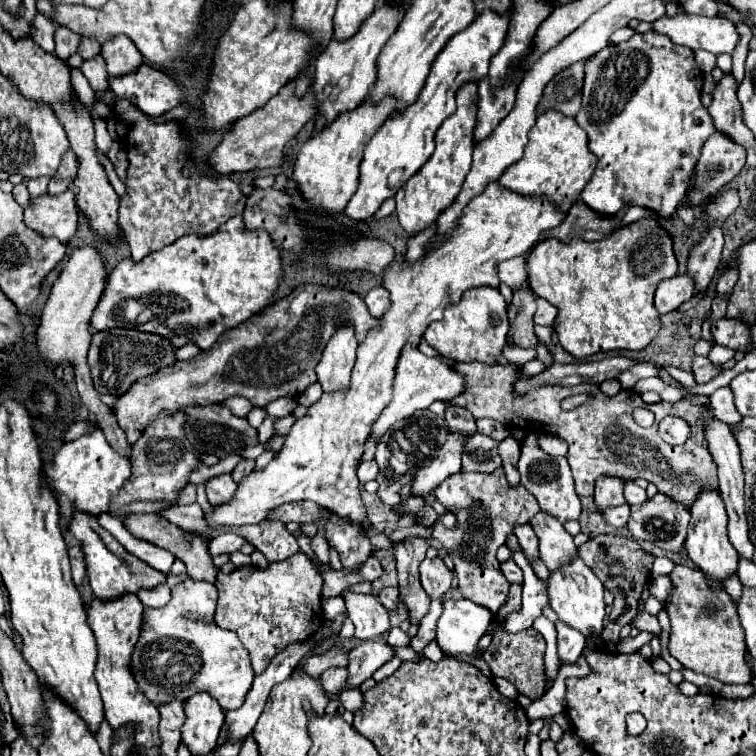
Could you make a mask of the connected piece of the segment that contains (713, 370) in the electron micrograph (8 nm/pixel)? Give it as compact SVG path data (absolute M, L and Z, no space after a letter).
M694 356L692 358L692 372L696 384L706 384L710 378L714 378L718 372L722 372L720 366L712 366L704 356Z

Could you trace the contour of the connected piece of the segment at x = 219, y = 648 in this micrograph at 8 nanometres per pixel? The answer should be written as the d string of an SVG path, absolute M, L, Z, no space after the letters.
M188 578L182 584L172 588L172 600L166 606L146 608L142 636L132 652L132 672L140 690L146 694L146 698L152 704L160 706L174 698L186 700L192 694L204 692L204 690L212 690L212 698L224 700L224 710L236 710L240 708L240 704L244 704L244 696L248 694L248 688L252 686L252 680L254 680L250 656L236 634L216 626L214 622L216 600L218 600L218 592L214 584Z

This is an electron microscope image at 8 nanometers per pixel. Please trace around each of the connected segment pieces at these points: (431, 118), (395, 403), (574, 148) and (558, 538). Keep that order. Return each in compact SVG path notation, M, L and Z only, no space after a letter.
M484 10L482 16L478 16L468 28L458 32L446 48L438 54L438 58L432 64L430 76L426 78L426 84L418 96L418 100L408 106L400 116L394 116L386 120L380 130L372 136L364 150L364 158L360 164L360 184L356 194L350 198L350 202L344 208L344 214L356 222L368 220L384 200L392 198L398 188L416 174L424 162L434 152L434 134L440 128L440 124L456 110L456 90L470 80L480 80L488 74L490 58L502 48L506 32L508 32L510 12L504 16Z
M408 344L402 350L402 356L398 360L398 368L396 368L396 378L394 378L394 396L390 400L390 404L382 410L380 418L376 420L376 424L372 426L372 434L380 440L382 434L398 420L410 418L414 414L414 410L418 408L428 408L432 402L440 400L440 402L450 402L456 396L460 396L466 390L466 382L464 378L446 362L442 362L440 358L428 358L422 352L418 352L416 346Z
M548 110L538 116L530 130L524 156L504 170L500 186L522 196L542 196L550 200L560 212L568 212L574 202L580 200L580 192L592 178L596 168L596 156L588 150L588 136L576 124L574 118L562 116L556 110Z
M540 512L540 514L532 516L532 520L528 524L534 528L534 532L538 536L540 558L544 560L548 570L560 568L576 554L572 536L564 530L564 526L556 518L548 516L546 512Z

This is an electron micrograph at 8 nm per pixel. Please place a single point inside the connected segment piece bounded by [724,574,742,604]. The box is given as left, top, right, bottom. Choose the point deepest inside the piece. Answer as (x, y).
(733, 587)

